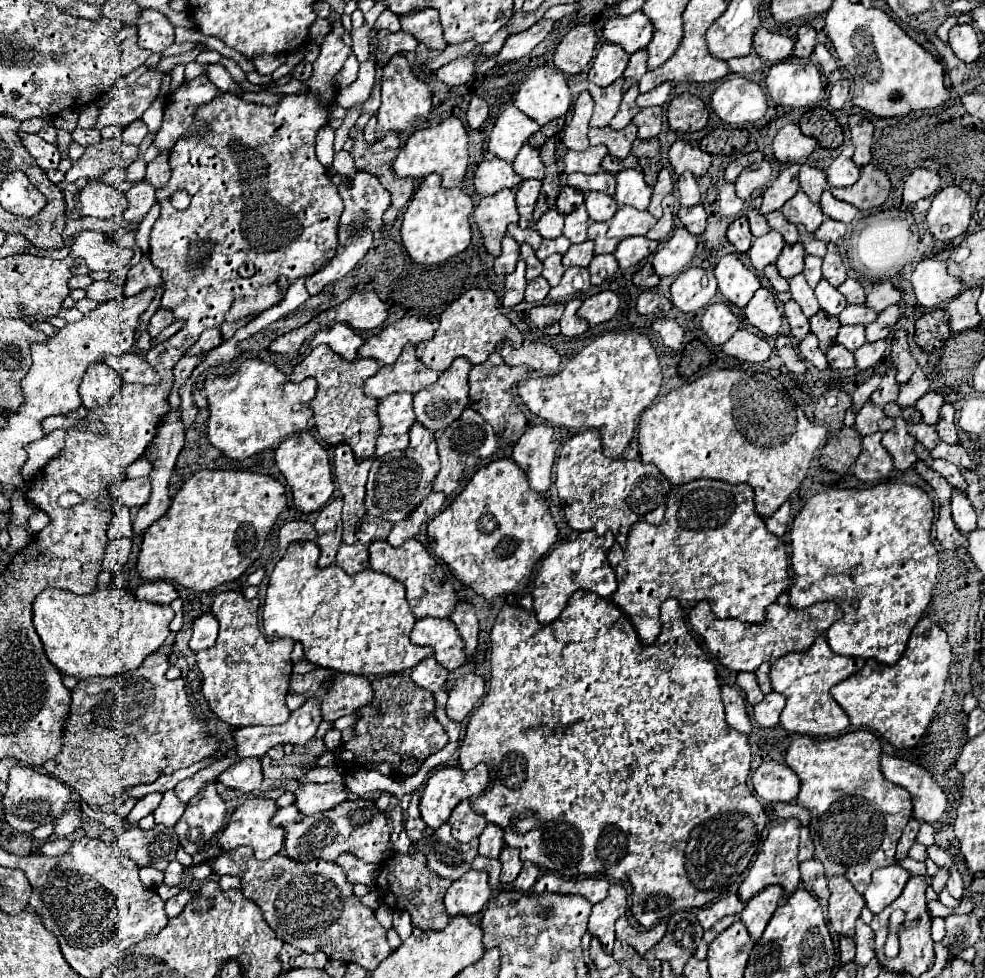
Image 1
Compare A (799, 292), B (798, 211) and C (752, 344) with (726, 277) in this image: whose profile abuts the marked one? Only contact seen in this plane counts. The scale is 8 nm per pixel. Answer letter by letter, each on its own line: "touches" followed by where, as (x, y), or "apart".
A: apart
B: apart
C: apart

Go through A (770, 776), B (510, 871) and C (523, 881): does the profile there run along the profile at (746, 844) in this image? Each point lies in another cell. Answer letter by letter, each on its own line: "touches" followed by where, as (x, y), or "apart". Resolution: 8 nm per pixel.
A: touches (754, 793)
B: touches (516, 849)
C: touches (534, 863)

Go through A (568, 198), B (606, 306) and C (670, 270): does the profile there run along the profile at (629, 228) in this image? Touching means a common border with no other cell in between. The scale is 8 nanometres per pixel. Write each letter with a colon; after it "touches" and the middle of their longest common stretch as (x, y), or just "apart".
A: apart
B: apart
C: apart

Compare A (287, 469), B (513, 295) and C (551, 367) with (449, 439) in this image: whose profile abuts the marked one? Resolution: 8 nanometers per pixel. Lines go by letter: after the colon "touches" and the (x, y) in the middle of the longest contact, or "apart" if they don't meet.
A: apart
B: apart
C: apart

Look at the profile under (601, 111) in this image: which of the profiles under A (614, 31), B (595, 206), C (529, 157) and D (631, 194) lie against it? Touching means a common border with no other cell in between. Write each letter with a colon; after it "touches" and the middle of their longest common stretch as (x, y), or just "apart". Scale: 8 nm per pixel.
A: apart
B: apart
C: apart
D: apart

